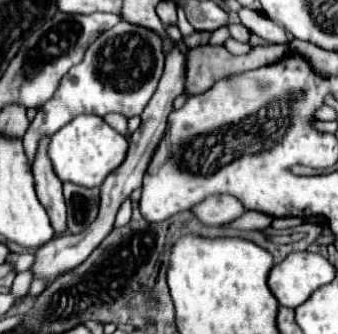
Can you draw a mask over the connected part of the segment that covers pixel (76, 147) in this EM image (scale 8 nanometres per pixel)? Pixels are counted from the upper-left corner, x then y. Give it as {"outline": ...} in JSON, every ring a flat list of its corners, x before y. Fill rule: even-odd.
{"outline":[[82,114,50,136,48,158,52,160,54,172,62,182,94,188,100,186,104,178,118,168,118,164,122,164,126,150,128,150,128,140,122,134,110,128,100,116]]}

